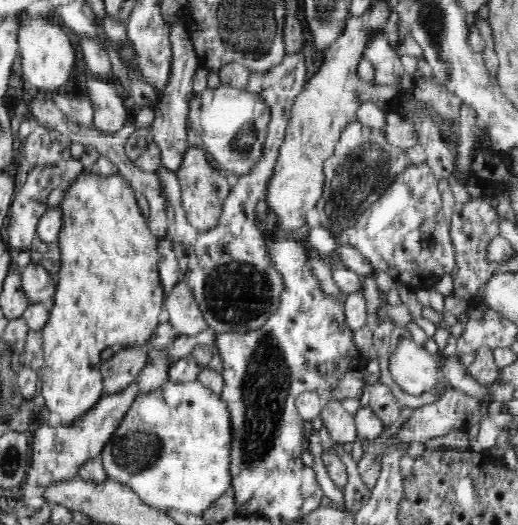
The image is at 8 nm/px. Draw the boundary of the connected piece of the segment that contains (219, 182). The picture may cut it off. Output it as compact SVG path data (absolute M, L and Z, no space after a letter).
M187 146L176 173L181 185L180 207L184 211L188 225L199 233L206 233L207 230L213 230L219 226L223 208L232 187L229 186L225 175L211 167L205 150Z

